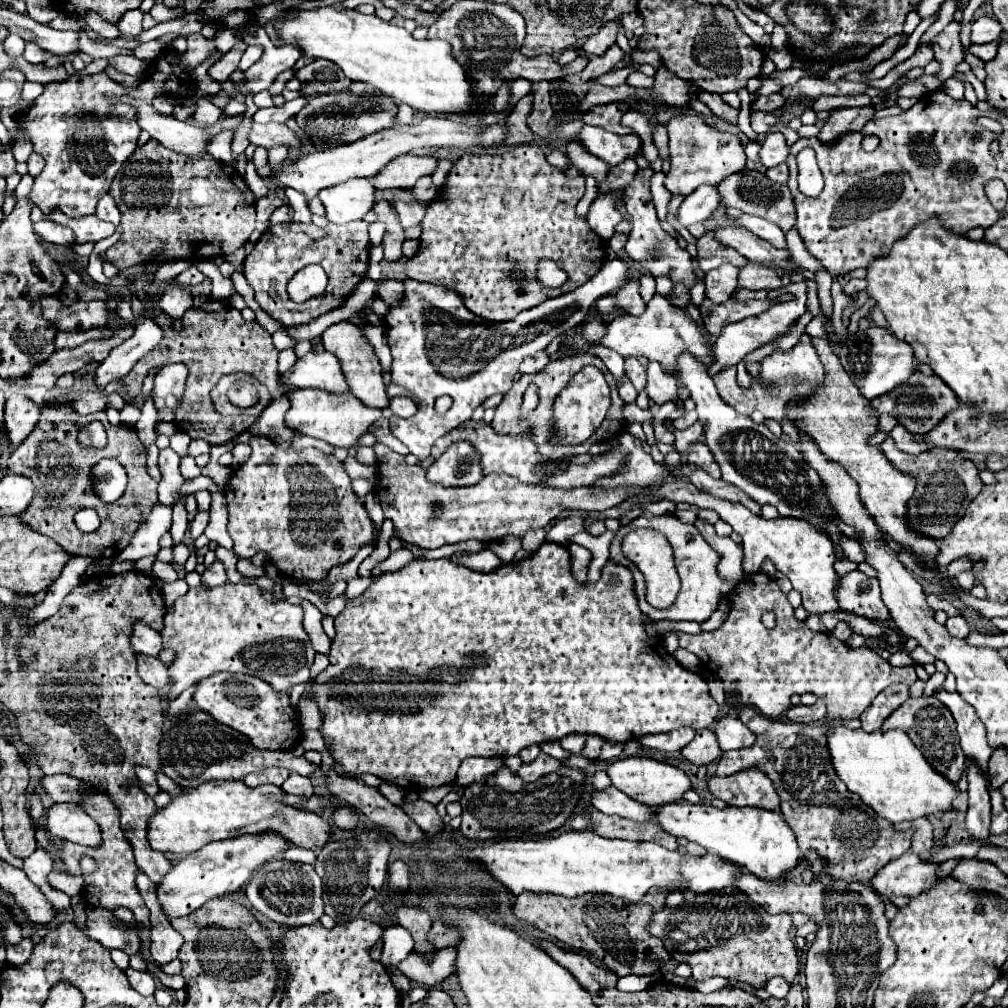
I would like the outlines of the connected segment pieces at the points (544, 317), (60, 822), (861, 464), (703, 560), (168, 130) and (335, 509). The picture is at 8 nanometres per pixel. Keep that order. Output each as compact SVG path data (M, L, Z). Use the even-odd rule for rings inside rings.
M616 257L604 263L604 269L590 277L580 289L562 293L558 297L546 299L534 309L522 311L512 321L492 323L476 317L466 309L460 295L444 285L422 283L414 279L404 281L404 297L398 305L392 305L384 317L386 339L392 351L392 383L406 387L418 399L418 411L408 419L390 419L392 435L402 441L412 455L420 461L430 455L430 449L438 437L448 429L454 429L468 421L476 407L484 399L500 393L506 395L518 373L518 365L524 357L536 355L546 349L546 345L578 325L596 301L624 287L630 281L630 271L626 261ZM442 395L450 395L454 405L446 415L434 413L434 401Z
M54 803L48 807L46 833L52 839L68 839L88 847L100 843L100 827L74 803Z
M816 339L816 351L820 353L820 361L826 369L824 389L820 389L820 393L812 393L808 401L792 405L792 413L788 413L788 419L796 421L796 425L818 443L820 451L826 457L844 465L844 469L852 475L852 479L860 487L860 499L864 501L864 505L868 505L868 511L872 513L872 517L876 517L876 523L892 537L892 541L900 545L908 555L918 559L926 569L940 571L940 565L936 563L936 557L940 553L938 541L920 535L908 523L906 503L912 499L916 491L916 477L896 469L894 463L886 459L880 445L868 443L870 437L880 431L876 409L868 399L860 395L860 391L840 365L838 355L832 351L826 339Z
M646 513L638 519L634 519L632 523L628 523L628 529L636 529L636 527L650 527L650 529L656 529L660 533L664 533L664 537L672 543L672 549L674 549L674 561L676 561L676 569L678 569L678 575L682 579L682 589L676 597L676 601L668 607L668 609L656 609L652 607L648 601L646 601L646 579L644 575L638 571L636 573L636 565L622 553L622 539L624 535L628 533L626 527L618 531L618 535L614 537L612 545L610 545L610 561L614 563L620 563L628 569L632 569L634 577L636 577L636 595L638 595L638 601L640 601L640 609L642 613L646 613L652 621L660 621L660 619L668 619L668 621L706 621L718 607L718 601L722 595L726 595L730 591L730 585L726 581L720 581L720 577L716 575L716 565L720 561L720 555L704 541L704 537L700 535L700 531L696 529L696 525L688 525L688 523L682 523L676 515L672 513L666 513L666 515L652 515L652 513Z
M122 97L120 101L136 107L138 125L142 127L142 131L148 131L150 137L154 137L160 145L164 145L180 155L186 155L186 157L206 155L206 145L208 145L210 135L204 129L192 127L190 123L182 123L174 117L160 115L152 105L134 101L130 97Z
M254 437L250 441L252 455L250 459L236 469L232 479L224 489L228 501L228 533L234 541L234 553L238 557L252 557L262 551L270 557L270 561L288 577L304 583L304 581L320 581L326 573L342 563L348 563L360 547L374 543L378 531L364 509L364 503L352 491L350 477L344 471L344 465L336 457L326 457L318 449L278 449L274 441L268 437ZM300 505L322 505L316 509L316 515L308 515L302 519ZM334 541L342 543L342 551L334 551Z

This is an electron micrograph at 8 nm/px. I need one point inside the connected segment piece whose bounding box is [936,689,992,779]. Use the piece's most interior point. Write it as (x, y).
(973, 741)

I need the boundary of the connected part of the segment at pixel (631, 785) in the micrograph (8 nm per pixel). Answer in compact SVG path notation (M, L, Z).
M624 757L624 759L616 759L610 763L608 771L606 771L612 779L612 785L620 791L624 791L626 795L630 795L632 799L652 805L652 807L660 807L666 803L676 803L682 801L684 793L692 789L692 783L688 779L688 775L674 767L668 765L664 761L656 761L656 759L648 759L648 757Z

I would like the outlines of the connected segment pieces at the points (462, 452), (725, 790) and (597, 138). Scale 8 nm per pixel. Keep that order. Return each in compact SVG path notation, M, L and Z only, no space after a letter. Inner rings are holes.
M456 441L430 465L426 477L448 487L476 485L484 477L480 455L470 441Z
M760 767L742 769L726 777L720 777L714 773L714 775L708 775L706 781L714 797L726 801L728 805L736 805L736 807L756 805L764 809L780 807L780 797L774 789L774 783Z
M586 125L584 133L580 133L580 141L584 141L584 147L604 159L608 165L622 163L628 155L634 155L640 151L640 137L636 133L630 135L616 135L602 127Z

